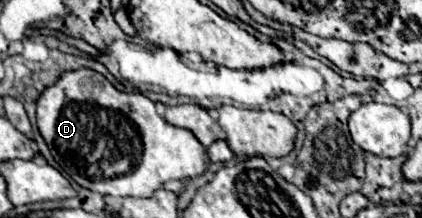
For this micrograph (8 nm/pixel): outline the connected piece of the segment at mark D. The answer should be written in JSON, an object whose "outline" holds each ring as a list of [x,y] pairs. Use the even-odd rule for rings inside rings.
{"outline":[[[76,69],[76,71],[66,71],[64,75],[60,75],[60,79],[56,79],[56,83],[52,87],[46,87],[42,91],[42,95],[38,97],[36,101],[36,123],[38,123],[38,129],[40,129],[40,135],[44,137],[52,157],[56,159],[56,163],[84,189],[90,189],[90,191],[96,191],[100,195],[118,195],[118,197],[150,197],[156,189],[160,189],[162,183],[170,181],[170,179],[192,179],[192,177],[198,177],[204,173],[206,169],[206,163],[208,163],[208,155],[206,155],[206,149],[204,145],[194,137],[194,133],[190,133],[188,129],[182,129],[182,127],[174,127],[170,123],[166,123],[158,113],[156,113],[156,107],[154,103],[144,97],[142,93],[126,93],[126,91],[118,91],[102,73],[98,71],[92,71],[92,69]]]}

